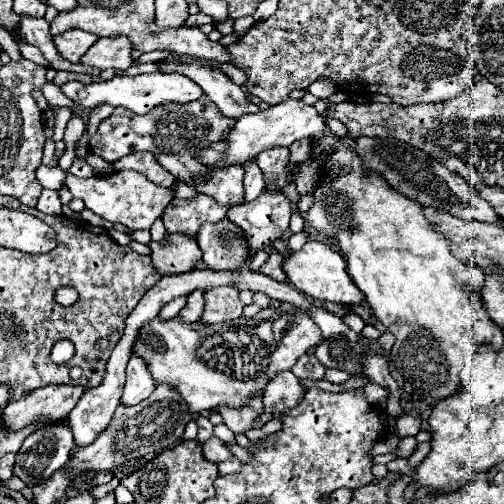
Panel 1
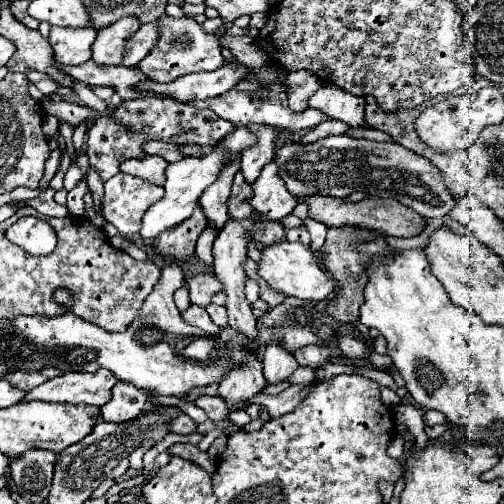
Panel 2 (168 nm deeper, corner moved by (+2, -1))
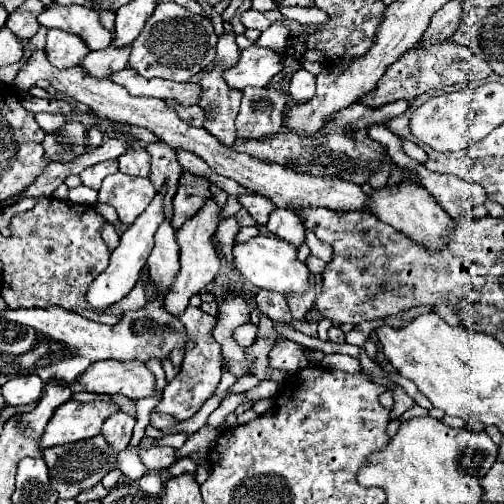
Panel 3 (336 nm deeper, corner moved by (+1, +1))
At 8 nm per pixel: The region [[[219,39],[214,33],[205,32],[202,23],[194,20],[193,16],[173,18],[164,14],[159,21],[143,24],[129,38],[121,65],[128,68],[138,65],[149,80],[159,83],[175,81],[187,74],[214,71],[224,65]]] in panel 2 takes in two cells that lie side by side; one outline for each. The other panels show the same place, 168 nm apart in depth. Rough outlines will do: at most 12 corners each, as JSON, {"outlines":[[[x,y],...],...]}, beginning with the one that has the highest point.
{"outlines":[[[163,15],[138,62],[149,80],[175,81],[223,63],[220,37],[193,16]],[[157,21],[143,24],[129,38],[121,65],[132,68],[152,50]]]}

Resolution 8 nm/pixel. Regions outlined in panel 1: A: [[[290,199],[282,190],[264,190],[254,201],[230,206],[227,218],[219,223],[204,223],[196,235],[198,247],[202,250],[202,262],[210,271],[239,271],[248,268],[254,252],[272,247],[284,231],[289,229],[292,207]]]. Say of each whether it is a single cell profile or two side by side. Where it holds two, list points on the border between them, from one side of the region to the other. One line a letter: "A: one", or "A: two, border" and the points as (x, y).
A: two, border (226, 218), (229, 218), (239, 228), (247, 241), (248, 248), (253, 253)

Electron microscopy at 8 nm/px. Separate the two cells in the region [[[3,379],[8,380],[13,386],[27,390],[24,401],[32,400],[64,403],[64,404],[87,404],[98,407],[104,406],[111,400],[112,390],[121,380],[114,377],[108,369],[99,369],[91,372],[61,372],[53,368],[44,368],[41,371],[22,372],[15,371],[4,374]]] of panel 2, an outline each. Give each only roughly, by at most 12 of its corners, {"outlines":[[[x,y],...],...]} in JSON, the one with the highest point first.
{"outlines":[[[44,368],[41,371],[15,371],[3,379],[21,390],[30,391],[63,372]],[[108,369],[65,372],[27,391],[38,400],[102,407],[120,381]]]}

